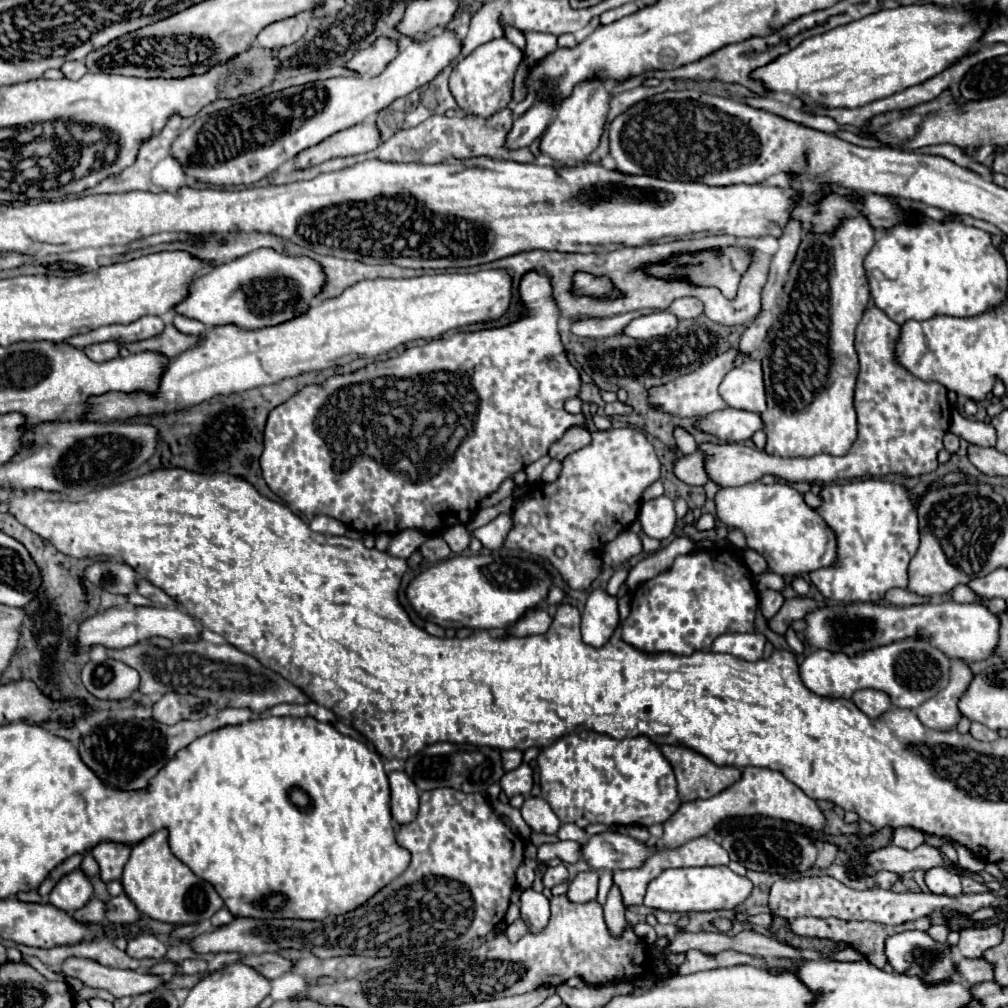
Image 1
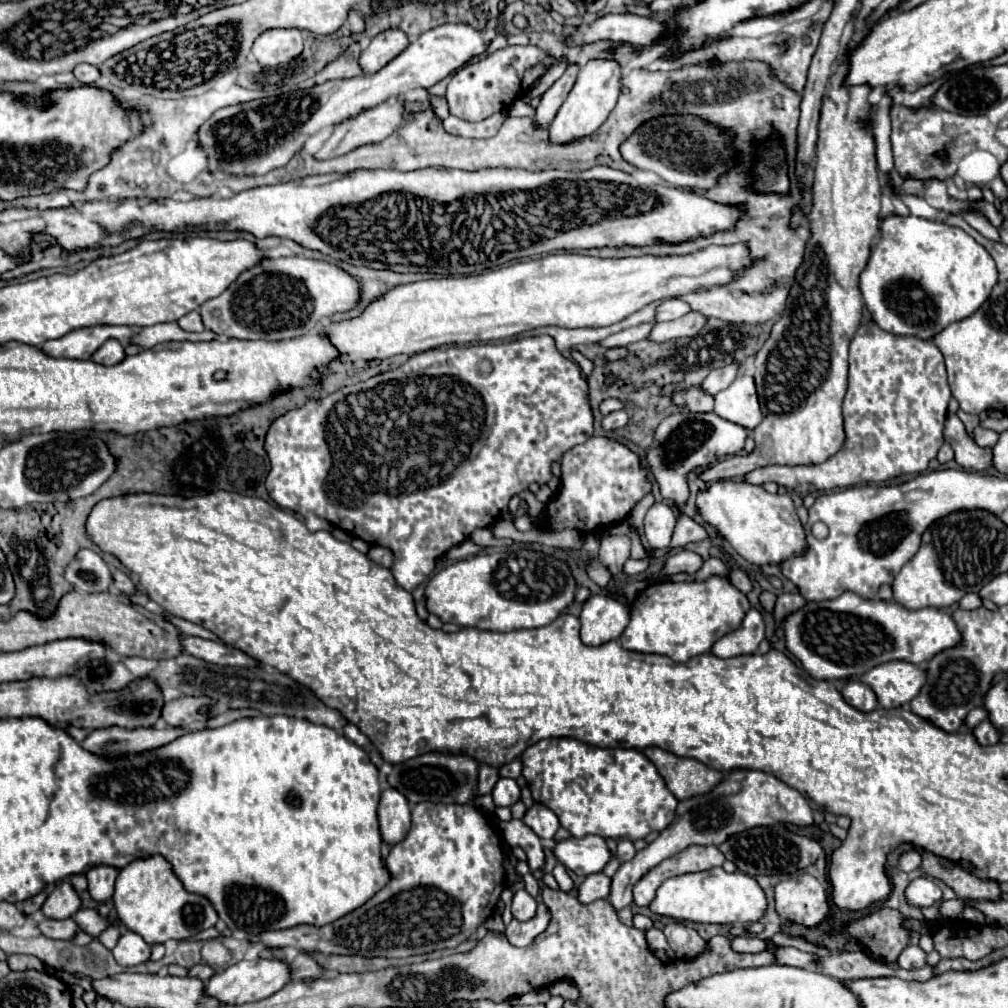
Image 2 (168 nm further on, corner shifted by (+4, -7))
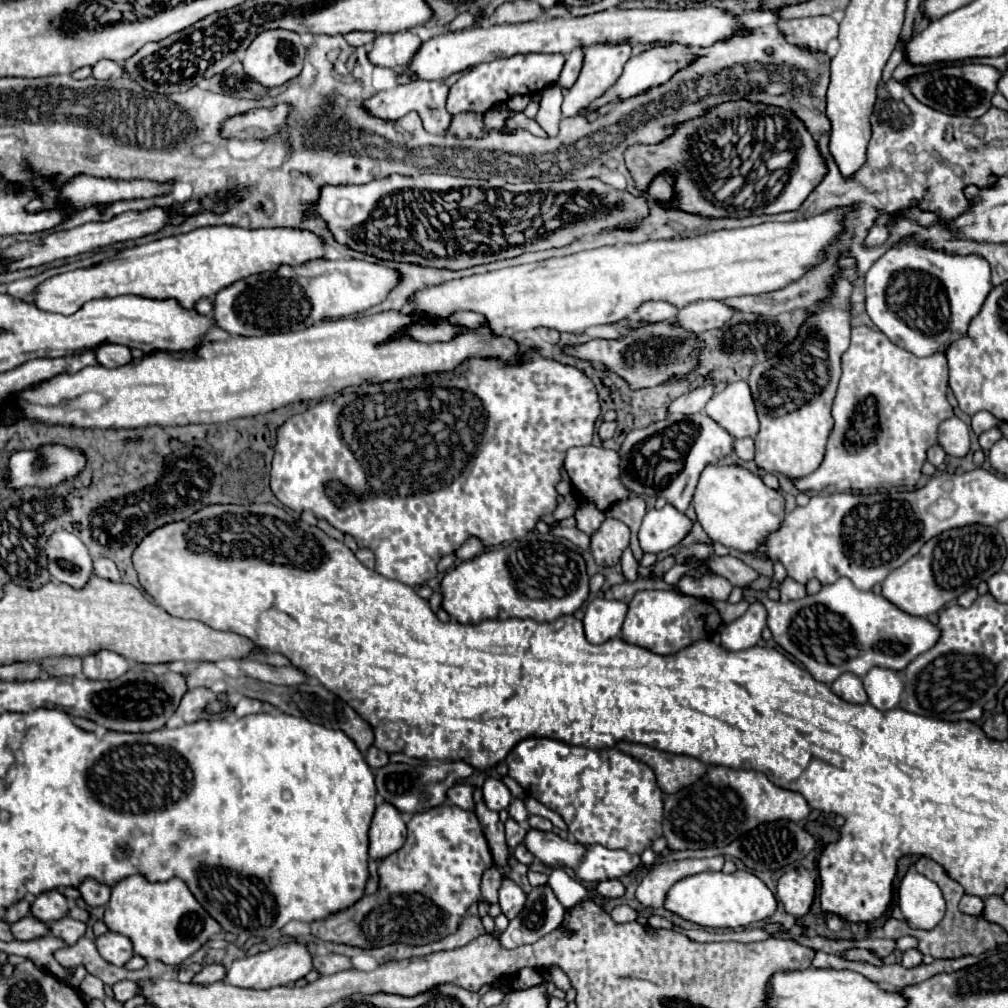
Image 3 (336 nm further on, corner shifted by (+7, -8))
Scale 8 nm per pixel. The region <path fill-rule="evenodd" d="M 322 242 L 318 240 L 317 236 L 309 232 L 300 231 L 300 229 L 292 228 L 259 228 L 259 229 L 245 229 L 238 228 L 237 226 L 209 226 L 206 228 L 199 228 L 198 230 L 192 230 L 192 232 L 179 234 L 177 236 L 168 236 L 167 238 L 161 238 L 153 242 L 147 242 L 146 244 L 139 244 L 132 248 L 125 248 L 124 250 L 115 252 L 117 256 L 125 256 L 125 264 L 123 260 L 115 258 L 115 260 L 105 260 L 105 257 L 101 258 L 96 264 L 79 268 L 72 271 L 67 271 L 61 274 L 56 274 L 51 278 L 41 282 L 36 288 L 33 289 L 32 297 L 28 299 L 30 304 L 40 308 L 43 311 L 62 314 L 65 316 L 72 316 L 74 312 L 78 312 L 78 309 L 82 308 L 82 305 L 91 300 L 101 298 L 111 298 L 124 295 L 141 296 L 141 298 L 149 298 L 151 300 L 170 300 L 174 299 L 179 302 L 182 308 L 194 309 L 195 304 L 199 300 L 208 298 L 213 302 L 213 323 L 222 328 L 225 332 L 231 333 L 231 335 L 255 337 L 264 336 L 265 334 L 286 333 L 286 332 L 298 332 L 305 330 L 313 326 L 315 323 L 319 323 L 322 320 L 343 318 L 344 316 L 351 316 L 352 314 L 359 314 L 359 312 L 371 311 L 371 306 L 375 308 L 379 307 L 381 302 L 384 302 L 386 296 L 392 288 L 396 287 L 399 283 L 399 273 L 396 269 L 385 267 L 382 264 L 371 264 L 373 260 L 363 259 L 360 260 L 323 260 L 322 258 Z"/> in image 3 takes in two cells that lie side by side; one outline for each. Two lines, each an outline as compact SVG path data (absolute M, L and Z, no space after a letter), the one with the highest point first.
M209 226L115 252L117 256L125 256L125 264L119 258L105 260L103 257L94 265L56 274L34 288L32 297L28 301L43 311L65 316L72 316L74 312L78 312L78 309L82 308L82 305L91 300L124 295L141 296L141 298L151 300L174 299L179 302L182 308L194 309L199 300L212 299L217 292L226 286L253 274L272 272L282 264L298 266L298 264L303 264L309 260L320 259L322 246L322 242L318 240L317 236L300 231L300 229L259 228L249 230L237 226Z
M309 260L298 266L282 264L272 272L253 274L243 280L238 280L212 297L213 323L231 335L255 337L265 334L298 332L319 323L322 320L343 318L359 312L371 311L371 306L379 307L392 288L399 283L399 273L396 269L382 264L371 264L373 260Z

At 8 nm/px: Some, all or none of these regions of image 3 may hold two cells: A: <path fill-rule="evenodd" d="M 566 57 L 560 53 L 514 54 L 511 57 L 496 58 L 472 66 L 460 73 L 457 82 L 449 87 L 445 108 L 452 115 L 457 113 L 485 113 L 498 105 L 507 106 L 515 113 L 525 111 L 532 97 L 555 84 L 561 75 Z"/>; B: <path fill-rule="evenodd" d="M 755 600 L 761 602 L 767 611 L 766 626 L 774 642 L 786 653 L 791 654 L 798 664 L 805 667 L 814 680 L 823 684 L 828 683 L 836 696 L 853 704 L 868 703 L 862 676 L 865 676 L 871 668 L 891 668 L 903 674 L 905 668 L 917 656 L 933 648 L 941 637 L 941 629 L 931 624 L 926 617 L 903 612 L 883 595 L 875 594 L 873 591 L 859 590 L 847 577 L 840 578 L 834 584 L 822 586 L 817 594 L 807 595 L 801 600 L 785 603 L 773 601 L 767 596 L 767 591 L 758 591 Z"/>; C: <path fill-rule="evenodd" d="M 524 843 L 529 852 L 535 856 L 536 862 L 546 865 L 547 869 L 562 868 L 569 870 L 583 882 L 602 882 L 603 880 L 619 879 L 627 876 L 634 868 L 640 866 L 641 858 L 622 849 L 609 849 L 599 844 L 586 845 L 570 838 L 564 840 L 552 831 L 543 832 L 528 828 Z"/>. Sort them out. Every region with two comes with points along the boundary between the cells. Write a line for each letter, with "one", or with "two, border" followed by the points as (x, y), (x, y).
A: two, border (529, 95), (515, 94), (505, 105)
B: two, border (861, 677), (847, 671), (841, 673), (829, 684)
C: two, border (586, 845), (586, 851), (574, 872)

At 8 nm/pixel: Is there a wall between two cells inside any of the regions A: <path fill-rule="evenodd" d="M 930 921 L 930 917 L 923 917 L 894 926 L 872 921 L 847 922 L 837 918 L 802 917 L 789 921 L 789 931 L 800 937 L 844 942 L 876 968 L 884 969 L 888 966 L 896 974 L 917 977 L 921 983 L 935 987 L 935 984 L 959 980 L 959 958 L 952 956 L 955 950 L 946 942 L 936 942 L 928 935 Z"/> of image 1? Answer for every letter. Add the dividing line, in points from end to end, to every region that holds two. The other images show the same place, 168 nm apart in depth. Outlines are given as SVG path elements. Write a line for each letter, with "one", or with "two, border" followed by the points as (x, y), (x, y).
A: two, border (926, 931), (915, 928), (905, 929), (892, 934), (883, 943), (883, 953), (887, 965)

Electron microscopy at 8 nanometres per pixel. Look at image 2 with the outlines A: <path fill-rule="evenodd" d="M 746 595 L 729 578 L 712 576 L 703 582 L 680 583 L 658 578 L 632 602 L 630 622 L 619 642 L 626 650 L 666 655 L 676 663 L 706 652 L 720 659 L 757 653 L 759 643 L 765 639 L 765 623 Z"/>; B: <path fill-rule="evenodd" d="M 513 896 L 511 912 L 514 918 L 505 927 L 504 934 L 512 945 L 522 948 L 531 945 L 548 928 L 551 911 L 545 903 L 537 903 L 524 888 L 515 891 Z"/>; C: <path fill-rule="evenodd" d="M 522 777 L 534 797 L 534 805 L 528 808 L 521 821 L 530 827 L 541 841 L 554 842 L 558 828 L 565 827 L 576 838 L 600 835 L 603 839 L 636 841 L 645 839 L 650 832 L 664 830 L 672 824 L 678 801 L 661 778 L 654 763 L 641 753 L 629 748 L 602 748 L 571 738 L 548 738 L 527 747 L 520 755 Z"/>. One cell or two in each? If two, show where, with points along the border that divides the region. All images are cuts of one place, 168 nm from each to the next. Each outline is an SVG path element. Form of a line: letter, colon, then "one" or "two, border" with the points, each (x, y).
A: two, border (752, 607), (745, 613), (740, 624), (733, 630), (725, 633), (711, 647), (711, 651)
B: two, border (537, 903), (535, 913), (530, 918), (526, 920), (513, 919)
C: two, border (535, 803), (540, 802), (547, 806), (557, 816), (561, 825)

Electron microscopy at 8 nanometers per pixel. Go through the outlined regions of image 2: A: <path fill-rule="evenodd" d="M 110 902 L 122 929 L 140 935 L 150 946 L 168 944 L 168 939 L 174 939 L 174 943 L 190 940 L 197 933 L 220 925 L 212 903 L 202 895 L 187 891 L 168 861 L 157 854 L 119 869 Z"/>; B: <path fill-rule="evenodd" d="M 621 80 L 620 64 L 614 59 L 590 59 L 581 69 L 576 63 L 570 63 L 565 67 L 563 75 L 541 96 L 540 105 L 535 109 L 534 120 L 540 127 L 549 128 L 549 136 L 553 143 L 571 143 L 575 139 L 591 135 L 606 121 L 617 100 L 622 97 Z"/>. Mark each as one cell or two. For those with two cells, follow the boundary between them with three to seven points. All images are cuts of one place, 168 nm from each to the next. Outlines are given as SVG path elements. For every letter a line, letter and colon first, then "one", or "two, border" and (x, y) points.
A: one
B: two, border (579, 69), (573, 85), (549, 122), (549, 127)

